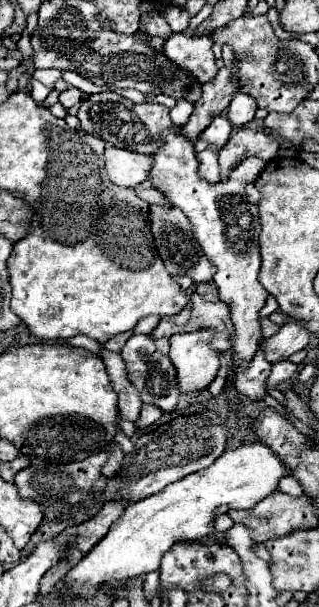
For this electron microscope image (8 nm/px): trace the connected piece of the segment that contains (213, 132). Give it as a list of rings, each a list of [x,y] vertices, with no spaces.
[[[217,117],[213,119],[213,123],[201,133],[201,137],[195,141],[195,151],[203,151],[211,145],[215,147],[223,147],[227,141],[231,139],[231,123],[225,117]]]

